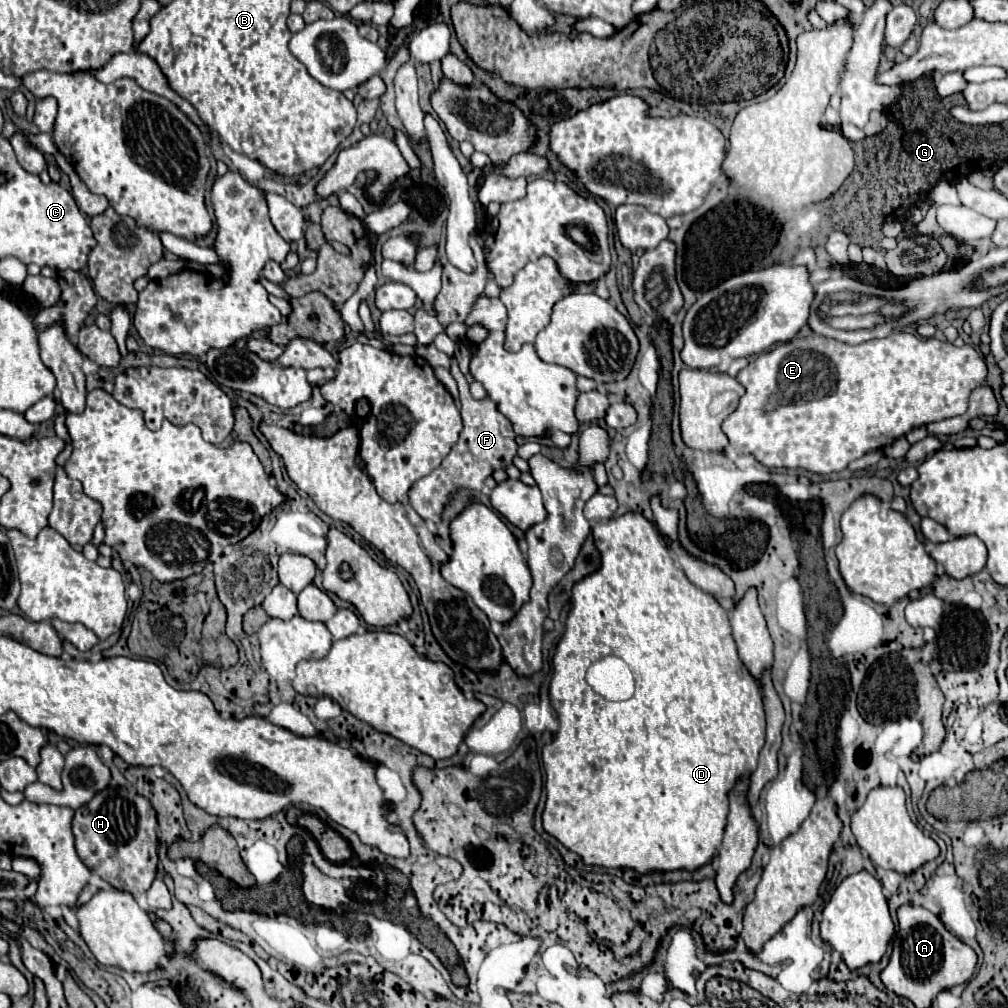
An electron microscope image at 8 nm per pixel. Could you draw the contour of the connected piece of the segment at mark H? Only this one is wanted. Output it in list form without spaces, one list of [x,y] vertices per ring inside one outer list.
[[[108,786],[102,792],[96,792],[90,802],[76,810],[72,820],[72,832],[80,860],[110,886],[126,890],[134,898],[146,894],[156,878],[156,826],[156,810],[152,808],[150,800],[124,786]]]

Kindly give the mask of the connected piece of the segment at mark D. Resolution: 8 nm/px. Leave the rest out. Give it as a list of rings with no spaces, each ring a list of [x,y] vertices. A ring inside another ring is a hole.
[[[626,512],[624,516],[600,520],[592,526],[594,546],[600,552],[600,568],[582,578],[572,588],[572,610],[566,618],[566,632],[560,638],[552,666],[552,682],[550,682],[550,704],[554,706],[560,722],[560,730],[556,732],[554,740],[542,748],[542,764],[546,770],[546,808],[542,814],[544,830],[558,838],[568,850],[576,852],[586,864],[606,866],[606,868],[632,868],[636,872],[668,872],[668,870],[696,870],[704,866],[710,858],[716,856],[728,816],[728,792],[736,784],[740,776],[750,776],[756,768],[758,754],[764,744],[766,734],[766,720],[764,720],[764,706],[762,694],[758,688],[756,678],[748,672],[744,662],[738,658],[736,642],[732,638],[732,628],[728,622],[726,610],[718,604],[714,596],[702,592],[694,586],[686,574],[674,564],[670,548],[660,540],[658,528],[644,518],[640,512]],[[604,656],[620,656],[634,672],[636,678],[636,692],[630,700],[624,702],[610,702],[598,696],[584,680],[586,670],[590,664]]]

